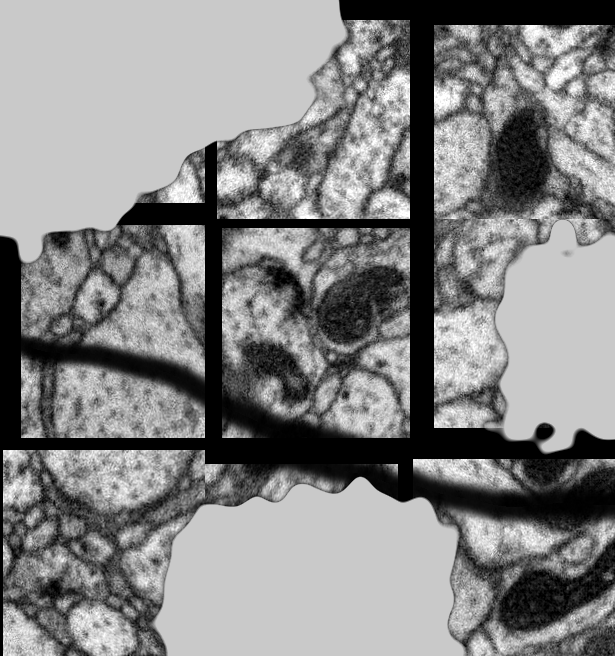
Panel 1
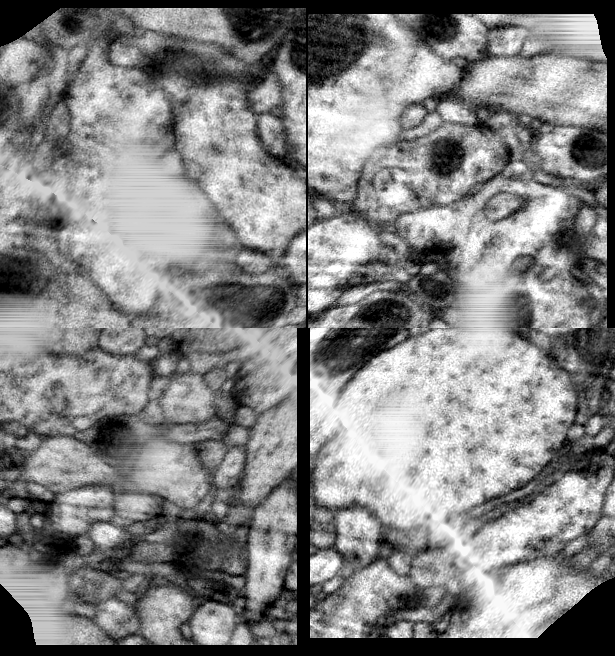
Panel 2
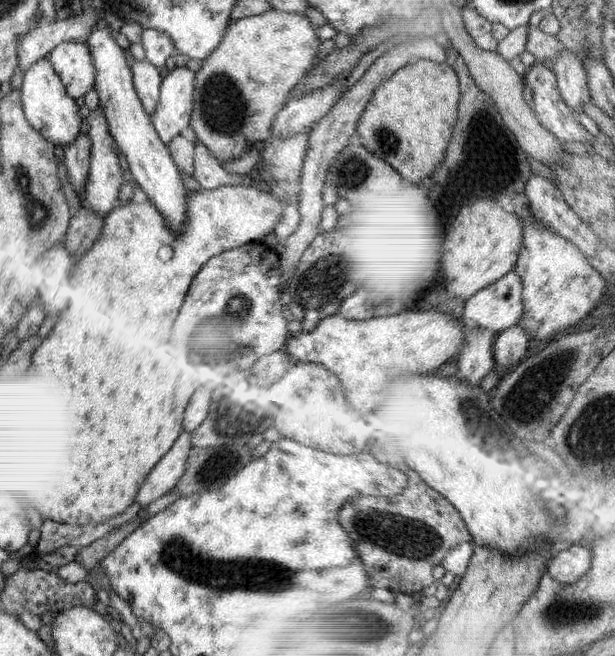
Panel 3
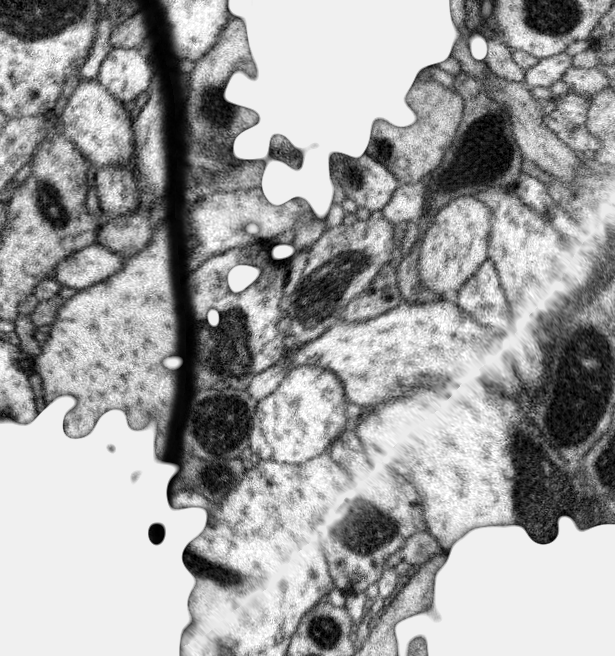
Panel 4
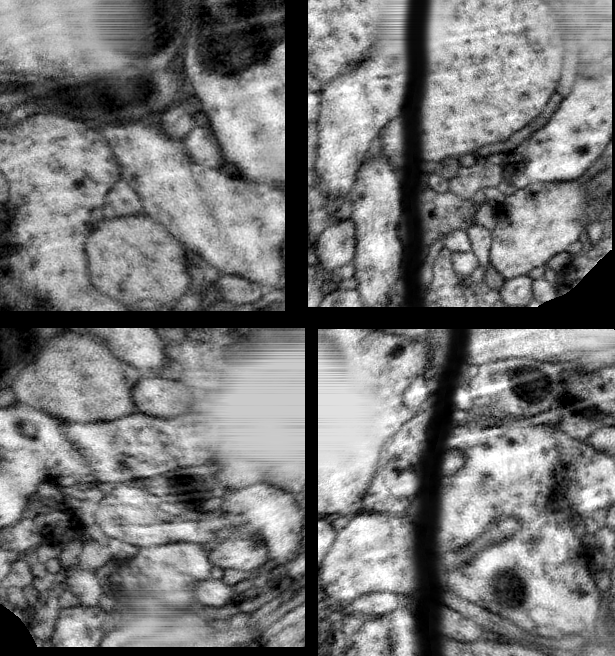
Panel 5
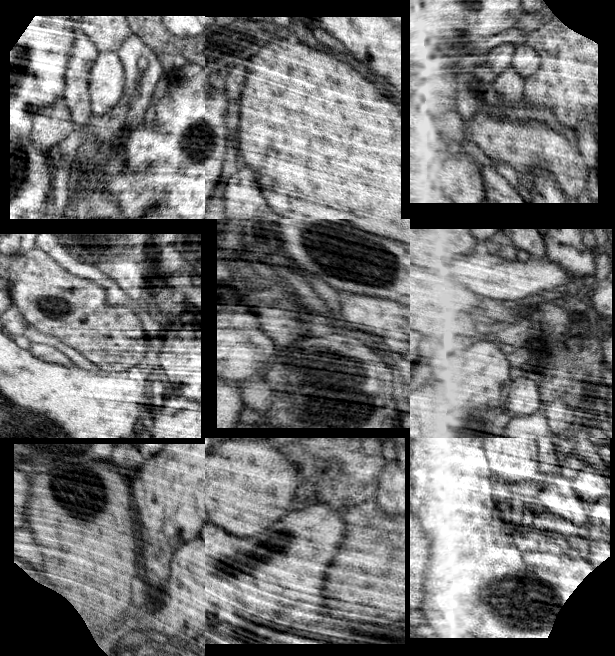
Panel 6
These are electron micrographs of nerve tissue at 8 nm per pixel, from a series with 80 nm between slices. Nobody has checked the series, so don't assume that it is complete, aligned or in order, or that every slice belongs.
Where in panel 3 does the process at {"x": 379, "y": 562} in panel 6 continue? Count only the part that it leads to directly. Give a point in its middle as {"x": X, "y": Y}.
{"x": 410, "y": 122}

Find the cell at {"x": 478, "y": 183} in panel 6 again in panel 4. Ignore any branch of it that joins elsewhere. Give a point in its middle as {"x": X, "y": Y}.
{"x": 91, "y": 265}

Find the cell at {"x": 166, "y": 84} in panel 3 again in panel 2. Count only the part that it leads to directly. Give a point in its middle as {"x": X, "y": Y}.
{"x": 131, "y": 506}

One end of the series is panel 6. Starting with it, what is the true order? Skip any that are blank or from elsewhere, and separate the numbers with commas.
6, 2, 5, 1, 4, 3

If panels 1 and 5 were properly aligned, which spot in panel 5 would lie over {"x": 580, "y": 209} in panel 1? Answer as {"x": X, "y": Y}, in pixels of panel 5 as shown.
{"x": 14, "y": 237}

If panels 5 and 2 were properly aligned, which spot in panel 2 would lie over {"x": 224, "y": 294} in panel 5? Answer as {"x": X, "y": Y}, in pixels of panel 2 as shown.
{"x": 228, "y": 269}

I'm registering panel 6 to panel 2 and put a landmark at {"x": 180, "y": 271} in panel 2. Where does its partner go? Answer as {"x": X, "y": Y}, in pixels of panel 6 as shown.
{"x": 283, "y": 454}

